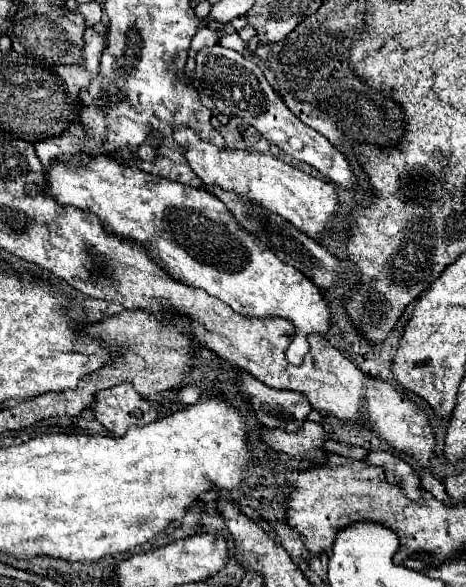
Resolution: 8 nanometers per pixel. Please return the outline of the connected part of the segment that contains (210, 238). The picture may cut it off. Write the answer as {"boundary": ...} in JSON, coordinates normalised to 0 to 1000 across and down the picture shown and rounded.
{"boundary":[[[176,266],[176,273],[163,279],[155,276],[120,276],[103,290],[103,313],[99,330],[107,330],[120,344],[133,351],[163,351],[180,361],[197,361],[215,371],[227,395],[249,399],[270,409],[288,409],[300,416],[322,440],[348,453],[373,477],[433,491],[459,508],[472,508],[485,514],[502,532],[519,538],[545,538],[545,542],[571,542],[571,538],[597,538],[614,542],[635,555],[635,572],[627,589],[614,600],[614,610],[622,620],[648,617],[652,603],[661,600],[661,569],[691,569],[708,559],[708,532],[704,518],[687,504],[687,494],[635,457],[601,446],[562,412],[545,405],[545,399],[519,392],[494,358],[459,337],[459,330],[433,324],[433,320],[403,320],[386,310],[348,307],[339,300],[322,300],[318,293],[305,293],[292,283],[258,279],[232,266],[215,269],[189,269]]]}

